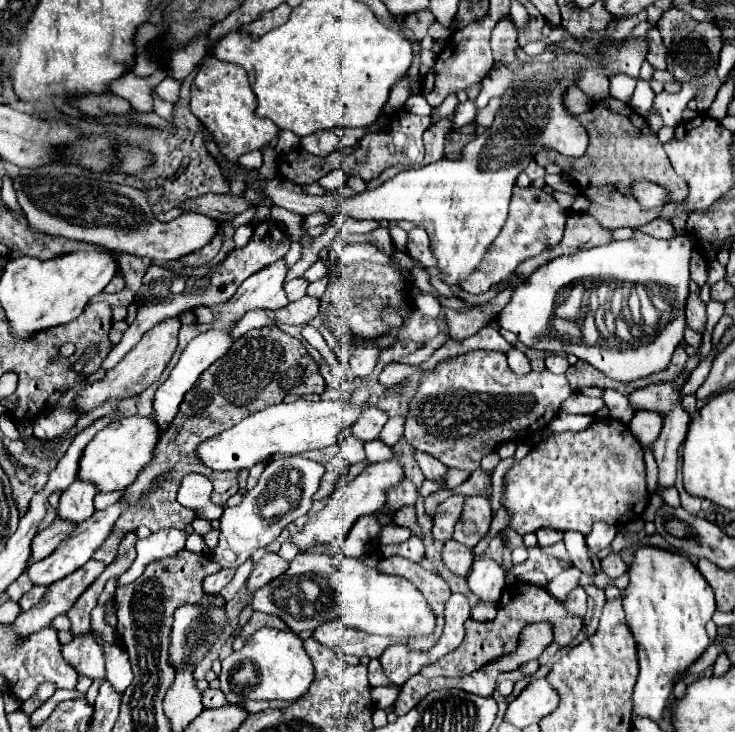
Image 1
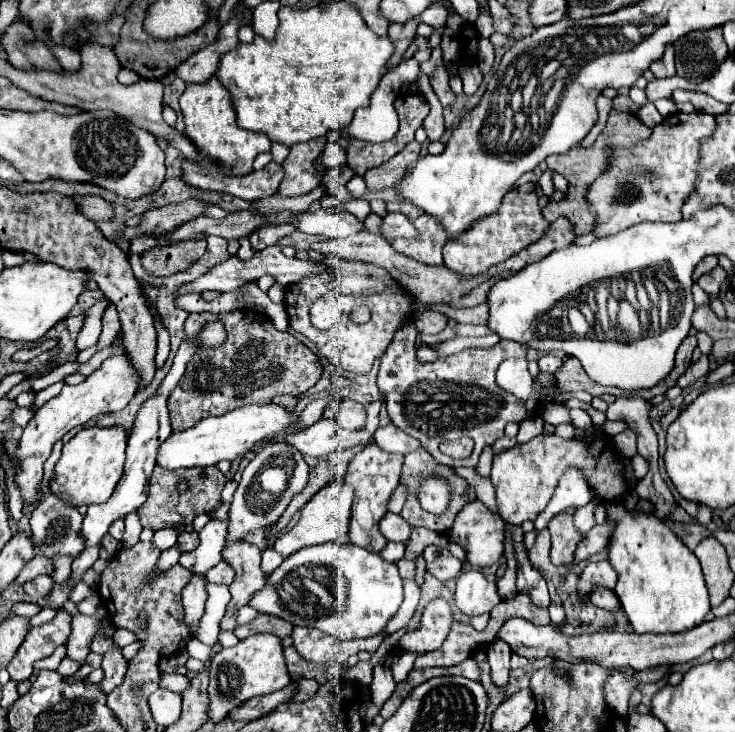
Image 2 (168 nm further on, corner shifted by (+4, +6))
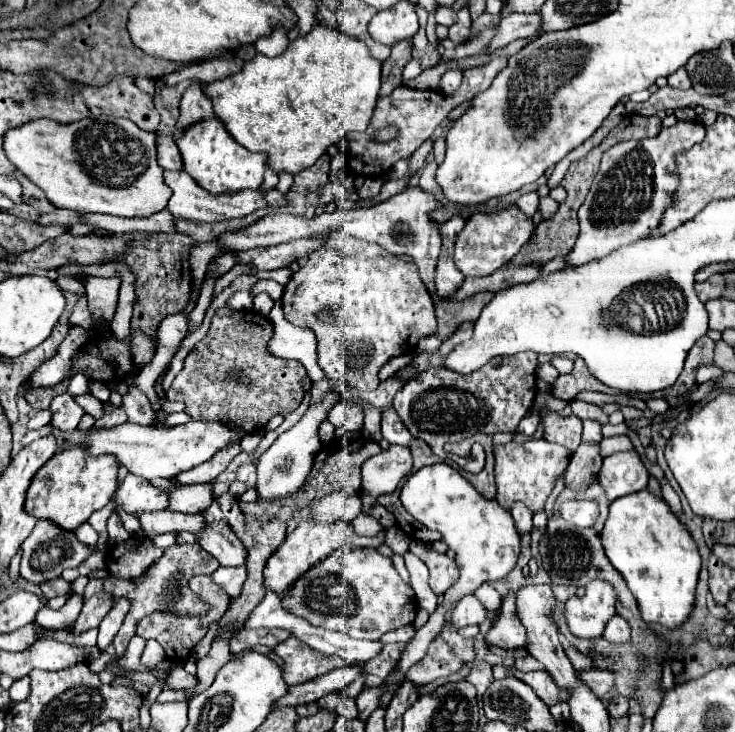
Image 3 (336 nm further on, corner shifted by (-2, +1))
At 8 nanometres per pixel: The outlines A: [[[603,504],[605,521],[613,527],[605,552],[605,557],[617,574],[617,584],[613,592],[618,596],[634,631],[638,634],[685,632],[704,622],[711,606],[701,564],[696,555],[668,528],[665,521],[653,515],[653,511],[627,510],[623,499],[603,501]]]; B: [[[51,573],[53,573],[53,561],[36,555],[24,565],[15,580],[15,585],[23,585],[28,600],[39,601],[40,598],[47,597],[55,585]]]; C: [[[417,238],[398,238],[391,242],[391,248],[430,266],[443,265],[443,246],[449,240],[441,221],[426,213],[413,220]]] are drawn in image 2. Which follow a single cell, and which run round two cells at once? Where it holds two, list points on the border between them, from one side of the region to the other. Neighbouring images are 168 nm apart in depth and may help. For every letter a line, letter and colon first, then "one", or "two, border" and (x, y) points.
A: one
B: two, border (49, 574), (37, 575), (22, 584)
C: one

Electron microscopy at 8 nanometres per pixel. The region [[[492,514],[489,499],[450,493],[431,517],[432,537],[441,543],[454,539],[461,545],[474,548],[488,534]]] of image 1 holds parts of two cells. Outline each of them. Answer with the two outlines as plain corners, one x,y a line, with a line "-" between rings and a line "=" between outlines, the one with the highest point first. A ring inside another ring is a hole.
450,493
445,502
438,505
431,517
431,534
437,542
446,543
452,539
454,525
461,516
463,501
462,494
=
466,494
460,519
454,525
452,539
474,548
488,534
492,514
489,499

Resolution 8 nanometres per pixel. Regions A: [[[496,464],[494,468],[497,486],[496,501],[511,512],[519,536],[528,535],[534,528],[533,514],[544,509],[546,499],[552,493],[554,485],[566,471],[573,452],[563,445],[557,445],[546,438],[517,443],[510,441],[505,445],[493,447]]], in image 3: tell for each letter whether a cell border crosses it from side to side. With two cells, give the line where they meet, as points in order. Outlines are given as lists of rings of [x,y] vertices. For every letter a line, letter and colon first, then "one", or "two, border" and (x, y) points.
A: two, border (511, 511), (516, 503), (521, 503), (532, 514)

